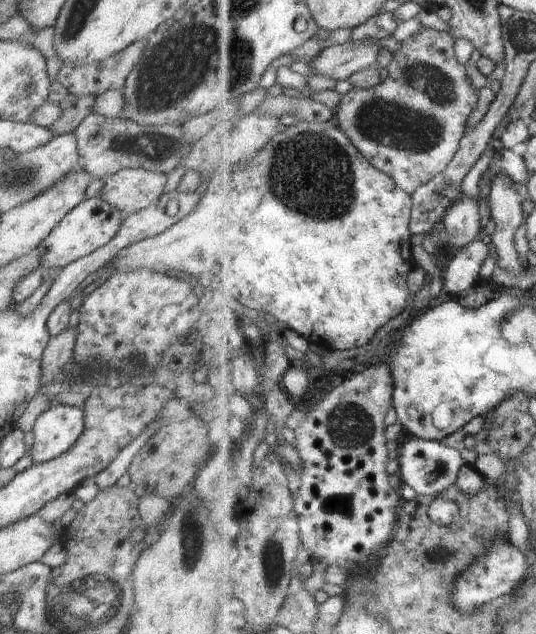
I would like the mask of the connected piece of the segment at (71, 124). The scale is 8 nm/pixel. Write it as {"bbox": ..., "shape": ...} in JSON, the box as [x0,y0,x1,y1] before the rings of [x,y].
{"bbox":[49,94,95,135],"shape":[[[68,94],[58,105],[61,108],[61,116],[53,126],[49,127],[49,130],[59,135],[74,132],[81,121],[94,112],[93,104],[95,104],[93,94],[83,94],[83,96]]]}

